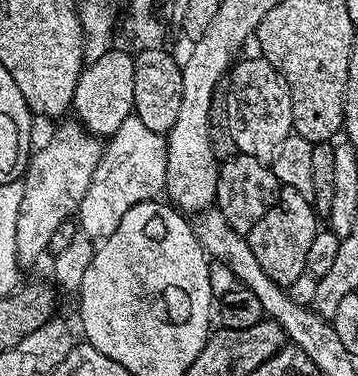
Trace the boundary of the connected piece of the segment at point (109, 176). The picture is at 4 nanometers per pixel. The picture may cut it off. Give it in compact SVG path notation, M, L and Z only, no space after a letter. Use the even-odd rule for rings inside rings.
M136 114L129 116L113 136L108 137L102 147L99 166L95 166L95 174L91 174L91 186L87 186L87 194L83 194L83 202L75 217L80 231L87 233L94 242L106 240L115 230L119 230L119 222L123 222L123 214L131 210L131 206L139 206L143 202L160 197L165 190L167 178L167 140L162 133L151 130L151 126L143 126Z

